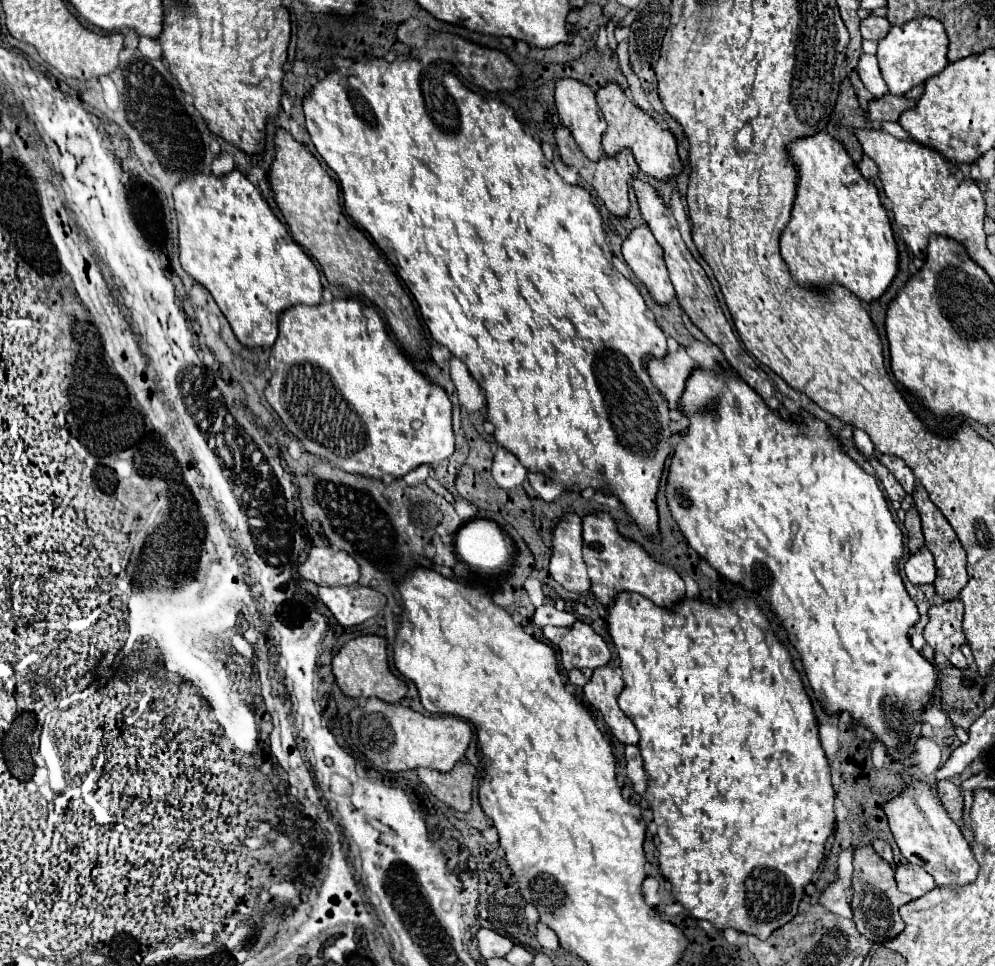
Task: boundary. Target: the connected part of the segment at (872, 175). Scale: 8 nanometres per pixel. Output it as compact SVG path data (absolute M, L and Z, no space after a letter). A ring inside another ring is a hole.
M868 156L862 158L862 162L858 164L858 170L860 170L860 174L862 174L866 180L870 180L870 182L874 182L878 188L882 188L880 178L878 178L878 168L874 166L874 162L872 162Z

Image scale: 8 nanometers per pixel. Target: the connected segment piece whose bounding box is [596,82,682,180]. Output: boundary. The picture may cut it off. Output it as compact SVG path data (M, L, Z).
M616 82L604 84L596 92L596 98L598 98L600 110L608 122L608 130L602 136L602 146L604 146L606 154L614 156L616 152L620 152L624 148L632 148L640 170L646 172L648 176L652 176L656 180L668 180L668 178L680 174L682 164L680 164L680 156L678 156L678 144L670 130L662 128L650 114L646 114L642 108L638 108L634 104L634 100L628 98L628 94Z

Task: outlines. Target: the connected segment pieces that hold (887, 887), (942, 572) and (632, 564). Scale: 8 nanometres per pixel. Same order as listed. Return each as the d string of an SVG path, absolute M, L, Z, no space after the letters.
M860 844L854 850L854 874L852 874L852 912L858 930L874 942L886 942L900 934L904 922L898 914L898 908L908 902L908 896L898 890L894 880L894 868L890 862L880 858L872 844Z
M916 484L914 492L912 492L912 498L914 498L914 504L920 512L920 518L922 518L922 532L924 532L924 538L926 538L926 546L930 548L930 552L934 554L934 560L936 560L936 568L938 568L938 576L936 576L936 582L934 582L934 588L936 588L936 594L944 600L944 602L950 602L950 600L956 600L960 590L968 584L968 572L966 572L966 552L958 540L958 536L954 534L952 526L948 524L948 520L942 516L942 512L930 502L928 498L928 492L922 484Z
M602 512L584 516L582 538L584 538L584 560L588 564L592 580L592 592L604 606L608 606L614 594L620 590L638 592L658 606L672 606L676 600L684 596L684 580L680 578L680 574L672 566L658 562L636 540L622 536L616 520L610 514Z

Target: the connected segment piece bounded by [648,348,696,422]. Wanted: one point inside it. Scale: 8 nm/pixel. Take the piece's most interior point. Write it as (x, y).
(669, 374)

